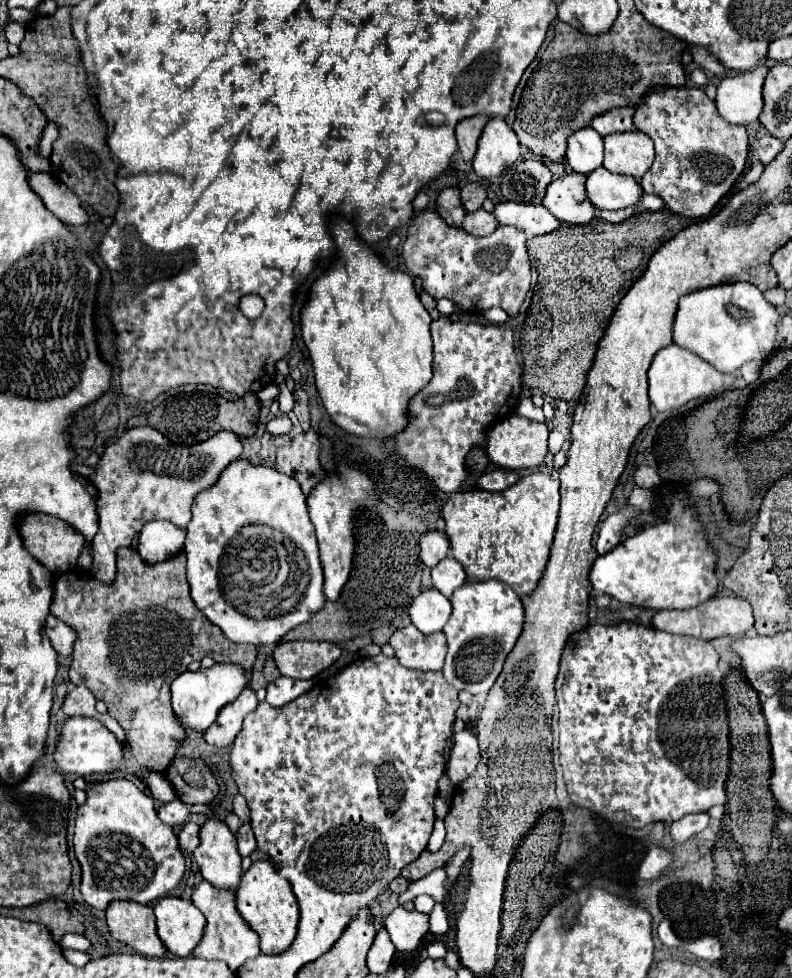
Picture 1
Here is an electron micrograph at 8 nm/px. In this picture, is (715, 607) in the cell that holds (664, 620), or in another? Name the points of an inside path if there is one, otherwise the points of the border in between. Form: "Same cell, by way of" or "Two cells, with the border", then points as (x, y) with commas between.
Same cell, by way of (691, 620)

